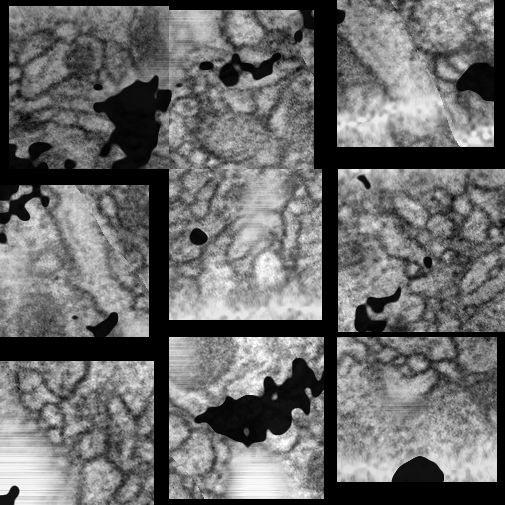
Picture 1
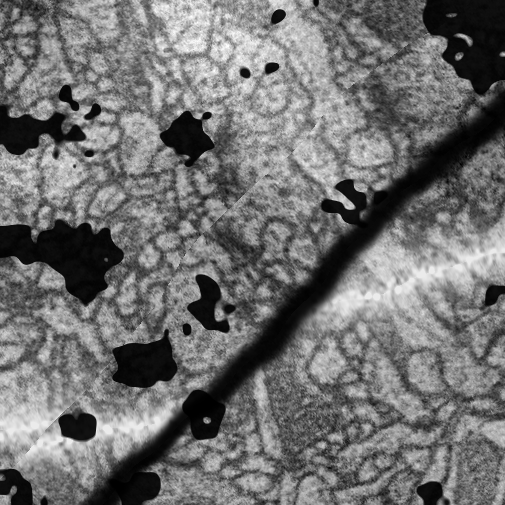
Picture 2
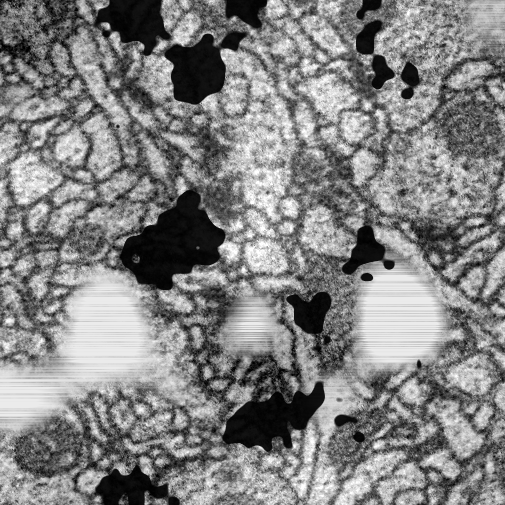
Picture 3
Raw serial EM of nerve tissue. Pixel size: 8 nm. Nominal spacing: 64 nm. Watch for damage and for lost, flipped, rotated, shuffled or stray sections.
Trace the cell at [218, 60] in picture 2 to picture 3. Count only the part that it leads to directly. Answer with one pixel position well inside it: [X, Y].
[190, 23]

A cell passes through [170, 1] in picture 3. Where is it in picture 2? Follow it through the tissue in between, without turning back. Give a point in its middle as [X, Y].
[185, 19]

